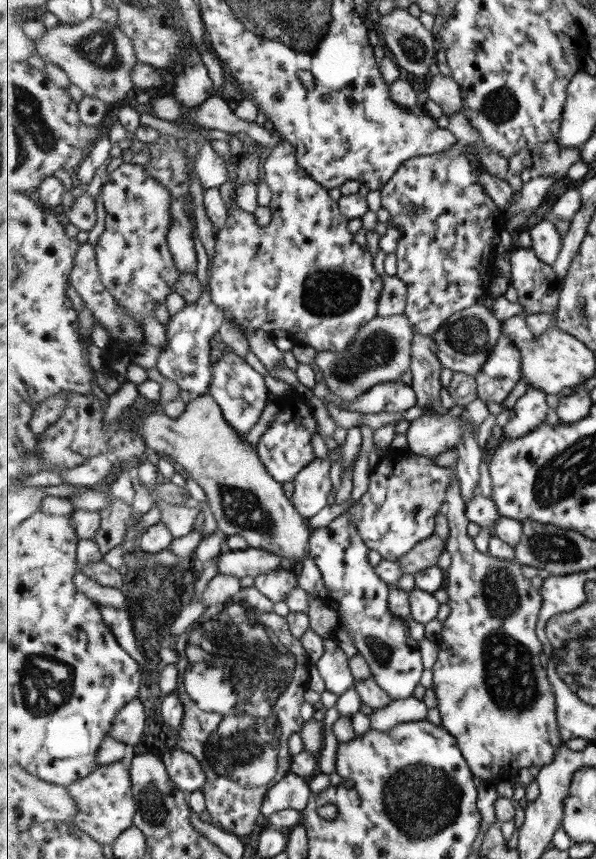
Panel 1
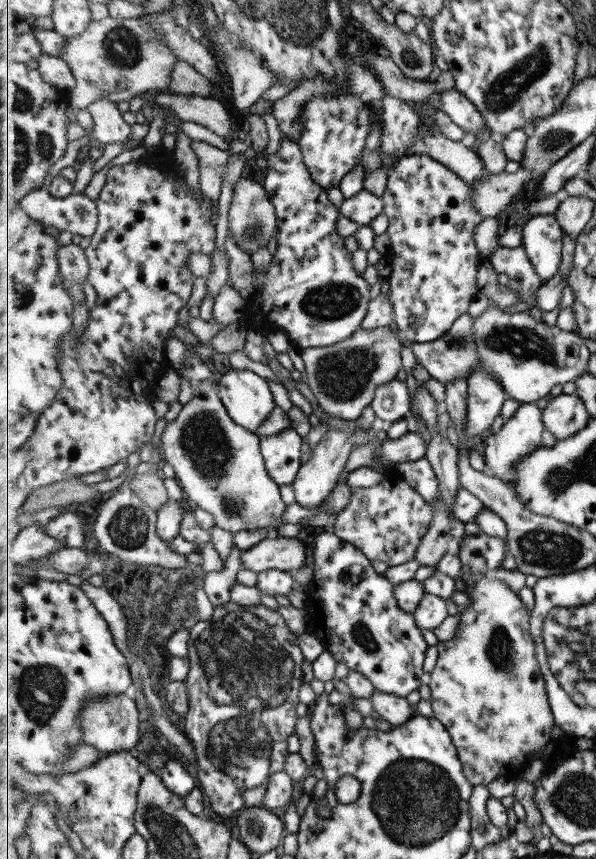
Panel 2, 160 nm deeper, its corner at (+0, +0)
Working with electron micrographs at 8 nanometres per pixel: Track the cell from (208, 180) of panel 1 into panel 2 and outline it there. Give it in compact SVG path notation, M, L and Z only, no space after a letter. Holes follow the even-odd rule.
M241 177L236 180L232 188L228 228L238 248L249 256L257 252L261 247L267 247L267 244L273 240L269 236L276 228L277 232L279 232L279 228L275 206L269 199L264 186Z

